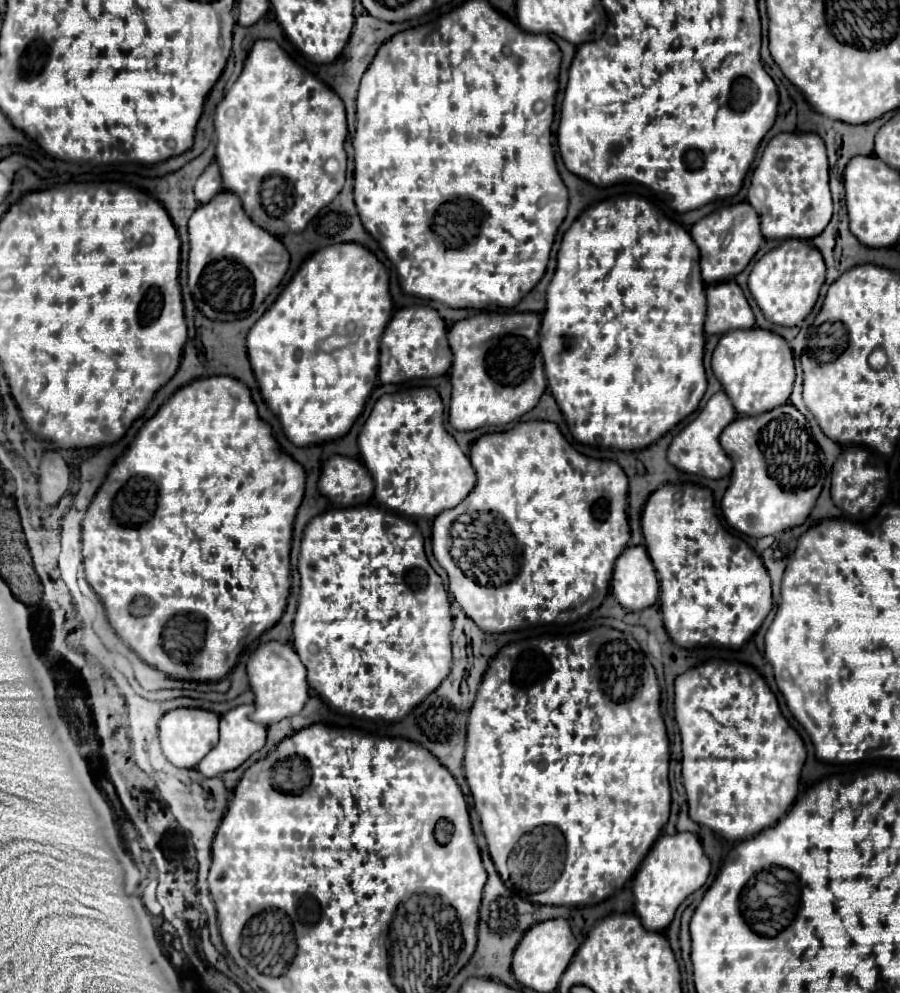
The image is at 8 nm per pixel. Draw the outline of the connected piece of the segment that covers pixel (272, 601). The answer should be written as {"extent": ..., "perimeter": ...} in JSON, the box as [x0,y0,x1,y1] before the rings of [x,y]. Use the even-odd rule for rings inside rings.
{"extent":[59,375,305,681],"perimeter":[[[217,375],[217,377],[207,377],[207,379],[195,379],[195,381],[191,381],[189,385],[181,387],[179,391],[175,391],[175,393],[159,407],[159,411],[141,427],[141,431],[137,433],[135,441],[133,441],[126,452],[117,459],[107,475],[107,471],[109,471],[109,461],[111,461],[109,457],[111,457],[111,455],[113,455],[113,453],[109,453],[109,455],[97,455],[97,457],[85,461],[85,463],[81,463],[81,467],[79,467],[79,471],[81,471],[81,479],[79,479],[79,481],[81,481],[81,489],[79,489],[79,493],[73,497],[73,505],[71,505],[69,513],[61,519],[61,529],[63,529],[63,531],[61,531],[61,555],[59,555],[59,571],[61,571],[61,577],[63,577],[63,581],[67,583],[67,587],[71,589],[71,595],[73,595],[73,601],[75,601],[77,609],[83,611],[83,603],[93,603],[91,599],[87,599],[87,597],[81,593],[81,587],[77,587],[79,573],[83,571],[83,565],[85,565],[87,583],[93,587],[93,591],[95,591],[95,593],[99,595],[99,599],[103,601],[105,611],[107,611],[107,619],[109,619],[111,627],[113,627],[115,633],[123,639],[123,643],[125,643],[127,647],[131,647],[147,665],[151,665],[151,667],[155,667],[155,669],[167,673],[167,675],[173,677],[173,679],[185,679],[185,681],[221,681],[221,679],[225,679],[225,675],[235,667],[237,657],[239,657],[239,653],[241,653],[243,647],[245,647],[245,639],[247,639],[249,635],[251,635],[251,637],[257,637],[257,635],[261,635],[263,631],[271,629],[271,627],[281,619],[281,615],[283,615],[283,611],[285,611],[287,597],[289,597],[289,587],[291,587],[291,583],[289,583],[289,551],[291,551],[293,522],[295,521],[297,509],[299,509],[299,505],[301,505],[301,499],[303,499],[305,471],[303,471],[303,467],[301,467],[295,459],[291,459],[287,453],[283,453],[283,481],[281,481],[281,455],[279,455],[279,445],[277,445],[277,441],[275,441],[273,435],[271,435],[269,423],[265,423],[263,419],[259,419],[259,413],[257,413],[257,407],[255,407],[255,403],[253,403],[253,399],[251,399],[249,389],[247,389],[241,381],[237,381],[237,379],[233,379],[233,377],[227,377],[227,375]],[[81,521],[83,521],[83,557],[81,557]]]}

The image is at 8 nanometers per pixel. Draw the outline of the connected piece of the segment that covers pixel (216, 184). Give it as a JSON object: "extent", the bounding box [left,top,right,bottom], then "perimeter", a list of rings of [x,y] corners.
{"extent":[195,163,221,203],"perimeter":[[[211,163],[197,179],[195,183],[195,197],[199,203],[209,203],[219,191],[221,191],[221,173],[219,173],[219,167],[217,163]]]}

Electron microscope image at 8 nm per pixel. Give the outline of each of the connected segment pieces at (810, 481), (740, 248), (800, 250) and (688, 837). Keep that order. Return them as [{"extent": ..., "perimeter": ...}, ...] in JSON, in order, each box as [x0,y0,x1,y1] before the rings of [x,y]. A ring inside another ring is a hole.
[{"extent":[721,403,825,537],"perimeter":[[[785,403],[757,417],[739,417],[721,433],[721,447],[733,461],[731,483],[721,499],[727,523],[747,537],[765,537],[801,525],[813,509],[823,483],[825,459],[807,419]]]},{"extent":[691,203,763,283],"perimeter":[[[737,203],[731,205],[731,209],[723,209],[703,217],[691,227],[691,237],[701,251],[701,275],[705,283],[717,283],[739,275],[749,265],[749,261],[763,243],[763,235],[759,229],[759,215],[749,203]],[[729,233],[731,233],[731,253],[723,253],[725,249],[723,243]]]},{"extent":[749,239,823,327],"perimeter":[[[787,239],[779,247],[771,249],[755,263],[749,275],[749,291],[757,301],[759,309],[763,311],[765,319],[783,327],[799,325],[811,313],[823,283],[823,255],[819,255],[819,249],[815,249],[809,241],[803,239]]]},{"extent":[633,833,709,931],"perimeter":[[[695,833],[661,835],[643,859],[633,879],[634,909],[643,927],[647,927],[649,931],[665,931],[673,921],[677,907],[693,891],[705,885],[709,871],[709,859],[703,853],[701,841]]]}]

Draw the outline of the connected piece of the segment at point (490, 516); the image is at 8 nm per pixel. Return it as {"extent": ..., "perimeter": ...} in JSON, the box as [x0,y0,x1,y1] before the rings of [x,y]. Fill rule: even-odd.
{"extent":[433,421,631,633],"perimeter":[[[525,421],[525,423],[517,423],[509,431],[489,433],[489,435],[479,437],[473,443],[473,461],[471,461],[471,465],[477,471],[475,489],[457,507],[439,513],[435,517],[435,521],[433,521],[433,555],[435,555],[437,563],[447,571],[447,575],[449,575],[449,591],[453,593],[455,601],[463,607],[465,615],[471,617],[487,633],[505,633],[505,631],[515,631],[515,629],[519,629],[523,625],[555,623],[555,621],[573,623],[573,621],[589,615],[593,609],[597,609],[603,603],[603,599],[605,599],[605,595],[609,591],[613,563],[623,553],[623,549],[625,549],[625,545],[629,543],[629,537],[631,537],[629,523],[627,523],[627,475],[623,473],[623,469],[617,463],[613,463],[613,461],[605,461],[605,459],[597,461],[597,459],[589,459],[589,457],[577,453],[567,443],[567,439],[561,435],[559,427],[555,423],[549,423],[549,421]],[[451,543],[491,543],[491,547],[489,547],[489,575],[465,575],[463,569],[457,567],[457,563],[453,561],[453,557],[449,553],[451,551]]]}

